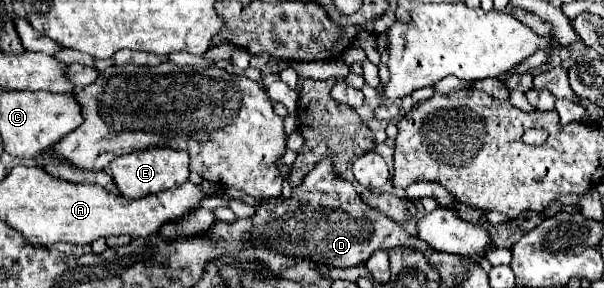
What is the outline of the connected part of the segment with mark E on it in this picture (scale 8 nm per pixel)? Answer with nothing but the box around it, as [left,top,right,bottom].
[108,148,188,198]

